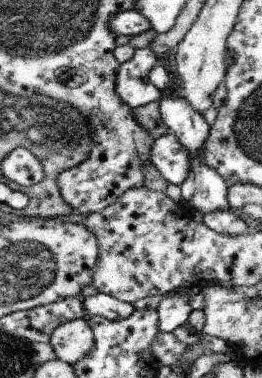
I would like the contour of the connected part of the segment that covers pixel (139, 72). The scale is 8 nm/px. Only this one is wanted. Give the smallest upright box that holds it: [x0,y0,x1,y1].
[115,47,162,110]

